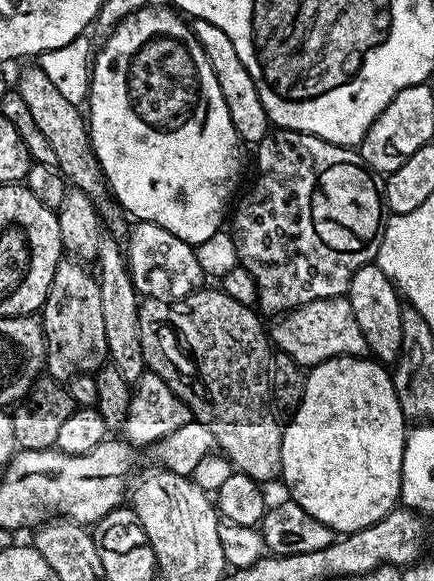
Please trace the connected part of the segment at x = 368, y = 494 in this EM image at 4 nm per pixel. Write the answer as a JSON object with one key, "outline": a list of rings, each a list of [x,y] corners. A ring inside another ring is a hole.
{"outline":[[[329,357],[319,365],[313,366],[305,374],[302,399],[298,402],[297,409],[293,410],[290,426],[287,424],[282,431],[282,472],[281,480],[286,480],[286,485],[290,488],[289,496],[308,515],[320,519],[328,528],[333,529],[335,534],[345,535],[355,533],[388,515],[399,504],[402,496],[402,460],[404,459],[404,447],[406,446],[406,435],[408,432],[408,418],[402,413],[402,408],[398,402],[398,390],[394,387],[394,377],[389,373],[385,364],[377,360],[361,357]]]}

